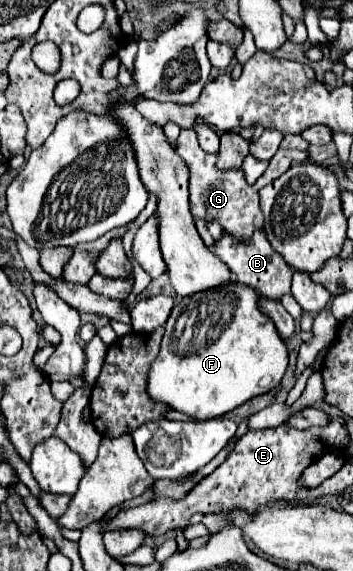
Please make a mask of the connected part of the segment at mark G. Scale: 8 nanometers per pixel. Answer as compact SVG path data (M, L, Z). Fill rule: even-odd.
M181 129L181 135L177 139L177 151L181 155L181 159L185 159L185 163L189 165L191 171L191 179L189 179L189 199L191 199L191 213L197 219L203 221L217 221L223 231L227 231L229 235L233 235L239 241L247 241L251 239L253 231L263 227L263 213L259 209L259 189L265 187L267 183L271 183L273 179L281 177L291 163L302 163L307 161L309 154L307 151L300 151L297 149L279 149L271 163L269 169L253 183L249 185L245 181L243 169L227 169L221 171L217 167L217 157L219 153L207 153L199 147L197 143L197 135L193 129Z

